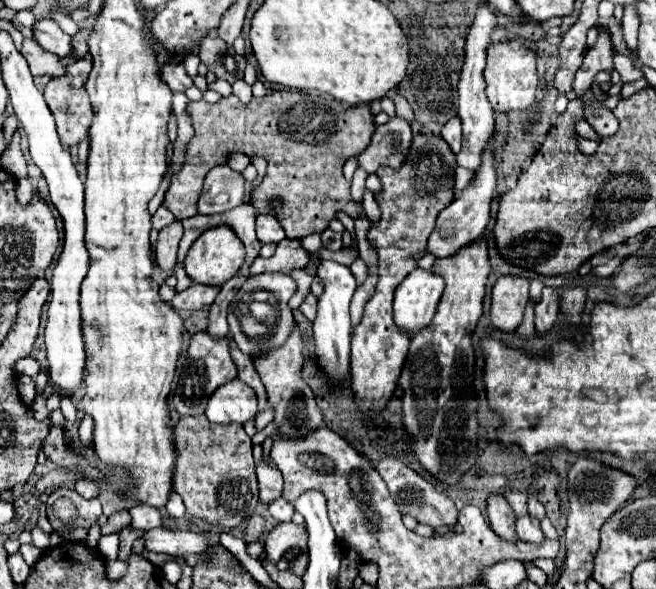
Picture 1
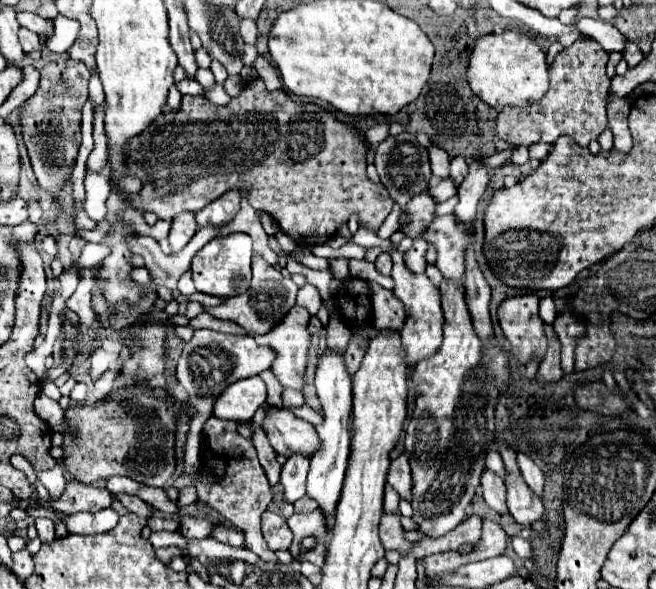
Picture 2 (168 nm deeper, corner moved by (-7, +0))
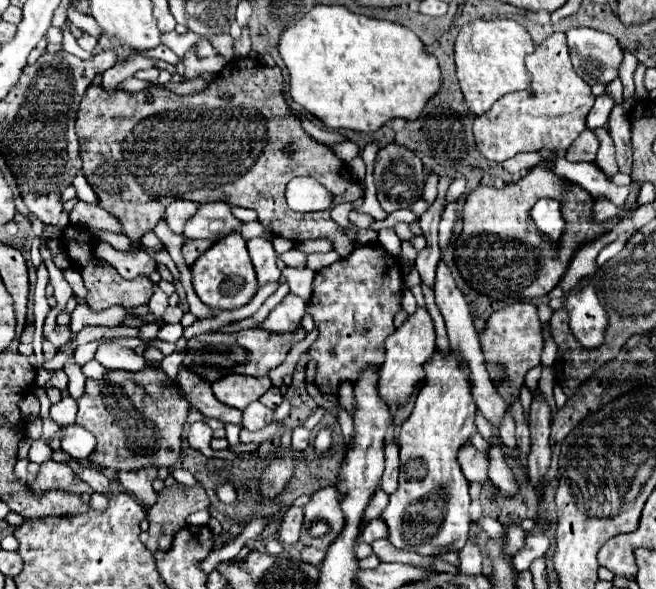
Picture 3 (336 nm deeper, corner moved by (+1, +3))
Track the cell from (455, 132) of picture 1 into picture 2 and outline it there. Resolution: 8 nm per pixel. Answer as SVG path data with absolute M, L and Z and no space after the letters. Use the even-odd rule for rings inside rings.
M454 157L452 165L450 165L450 179L456 183L456 187L460 187L460 183L464 181L466 175L468 175L468 165L466 165L464 157Z

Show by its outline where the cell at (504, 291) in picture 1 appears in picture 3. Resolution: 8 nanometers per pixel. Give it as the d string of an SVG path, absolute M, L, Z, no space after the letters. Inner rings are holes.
M514 302L508 304L496 312L486 322L486 328L480 334L480 344L482 352L486 358L486 364L504 364L504 374L496 372L496 368L490 370L490 378L498 384L498 394L504 400L510 400L512 394L518 394L520 386L524 384L524 376L532 366L540 364L540 354L542 354L542 334L540 334L540 320L536 306L530 302Z

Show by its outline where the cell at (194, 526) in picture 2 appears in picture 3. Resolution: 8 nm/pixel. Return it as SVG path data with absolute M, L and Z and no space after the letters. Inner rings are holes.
M156 468L136 470L136 472L118 472L118 484L138 498L146 508L152 508L158 500L156 490L152 488L152 480L156 478Z

